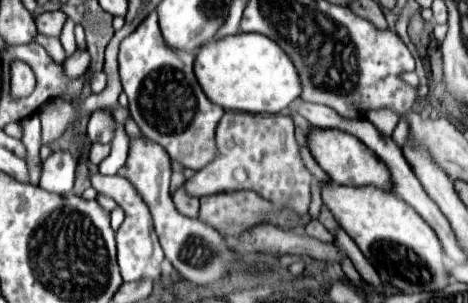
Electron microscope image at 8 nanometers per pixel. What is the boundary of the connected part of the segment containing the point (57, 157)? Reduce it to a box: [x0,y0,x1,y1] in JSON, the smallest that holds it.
[40,151,76,197]

